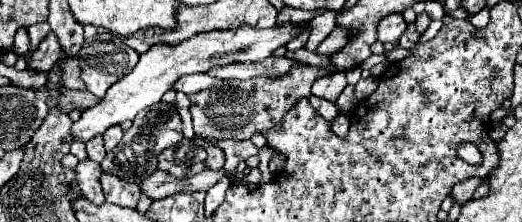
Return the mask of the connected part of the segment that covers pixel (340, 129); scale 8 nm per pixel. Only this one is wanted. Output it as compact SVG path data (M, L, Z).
M340 112L340 114L338 114L338 118L336 118L336 120L334 120L334 124L332 124L332 132L334 132L336 136L344 138L344 136L348 136L348 126L350 126L348 116L346 116L344 112Z

